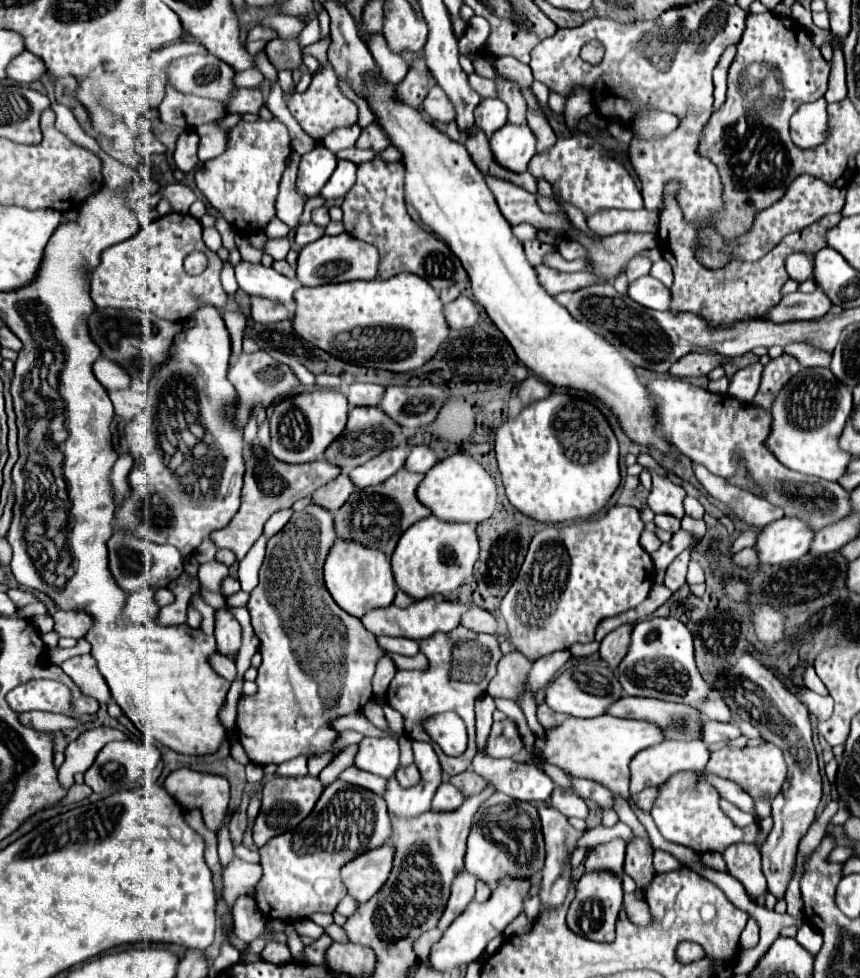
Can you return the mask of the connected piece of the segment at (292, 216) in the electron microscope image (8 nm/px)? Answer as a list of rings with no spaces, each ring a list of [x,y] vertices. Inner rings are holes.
[[[293,153],[289,159],[289,165],[283,173],[281,185],[279,185],[279,195],[277,195],[277,217],[287,223],[289,227],[295,227],[299,221],[299,215],[303,213],[305,203],[309,197],[303,197],[297,191],[295,179],[297,179],[297,165],[299,165],[299,155]]]

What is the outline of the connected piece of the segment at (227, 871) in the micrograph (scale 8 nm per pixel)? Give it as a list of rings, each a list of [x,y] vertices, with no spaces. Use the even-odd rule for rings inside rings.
[[[237,855],[231,859],[231,863],[223,869],[223,899],[233,905],[239,895],[247,895],[249,889],[261,879],[261,867],[247,863],[239,859]]]

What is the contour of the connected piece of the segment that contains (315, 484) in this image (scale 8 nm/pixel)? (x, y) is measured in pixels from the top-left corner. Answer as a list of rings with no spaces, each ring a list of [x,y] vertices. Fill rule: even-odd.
[[[245,445],[245,477],[243,477],[243,491],[241,491],[241,509],[231,519],[231,523],[219,531],[211,533],[211,539],[217,549],[229,549],[235,553],[237,561],[241,561],[253,543],[261,537],[265,521],[279,509],[293,507],[295,501],[303,497],[311,497],[319,487],[323,487],[327,481],[335,479],[341,473],[339,467],[333,463],[319,459],[313,463],[281,463],[277,457],[273,457],[269,451],[261,449],[261,445]]]

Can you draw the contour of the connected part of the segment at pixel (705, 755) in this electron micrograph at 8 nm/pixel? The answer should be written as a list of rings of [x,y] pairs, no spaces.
[[[663,741],[659,745],[653,745],[645,751],[641,751],[633,761],[631,761],[631,793],[643,791],[645,787],[657,787],[667,781],[667,777],[679,773],[679,771],[703,771],[709,761],[709,749],[705,747],[703,741]]]

